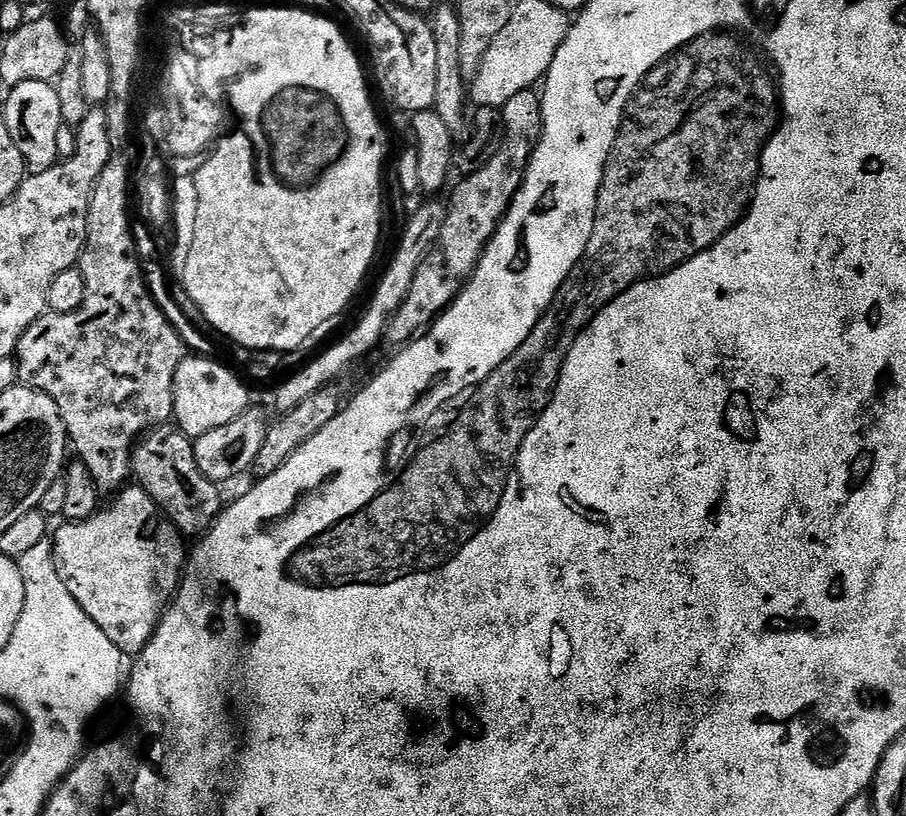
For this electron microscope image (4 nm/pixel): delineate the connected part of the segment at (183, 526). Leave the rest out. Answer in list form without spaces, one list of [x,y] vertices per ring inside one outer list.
[[[175,427],[154,428],[137,443],[132,454],[132,476],[185,537],[203,536],[222,511],[221,489],[198,470],[192,440]]]

